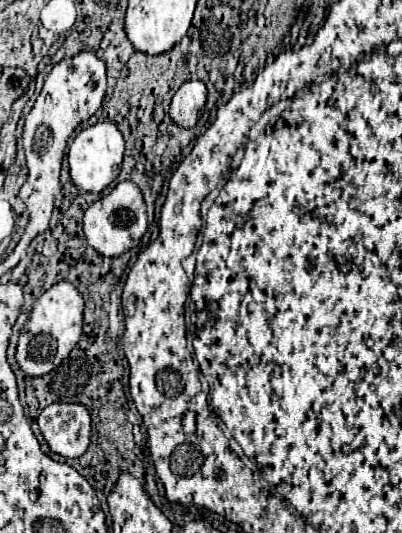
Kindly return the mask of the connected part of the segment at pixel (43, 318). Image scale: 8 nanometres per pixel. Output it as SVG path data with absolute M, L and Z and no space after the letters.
M60 281L52 285L46 293L42 293L36 299L28 323L24 323L20 331L20 341L16 351L16 361L24 373L28 373L30 377L46 375L54 367L58 367L64 357L68 357L68 353L76 347L82 335L82 311L84 311L84 297L70 281Z

